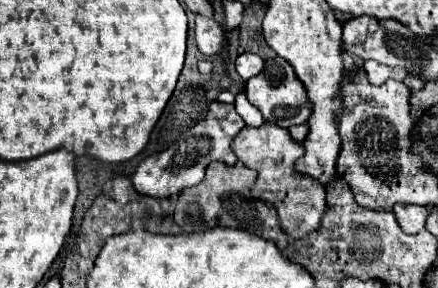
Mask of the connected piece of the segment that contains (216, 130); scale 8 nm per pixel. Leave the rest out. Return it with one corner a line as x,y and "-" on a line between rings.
213,102
211,108
209,108
209,114
205,116
205,120
197,122
193,128
183,132
181,138
171,148
167,148
161,154
145,158
137,166
135,174
131,176
133,188
143,196
171,198
171,196
177,196
185,188
197,186
205,178
205,168
213,160
221,160
229,166
237,164
237,156
231,150
231,142
243,128
245,128
245,122
235,112
235,106
223,104
223,102

